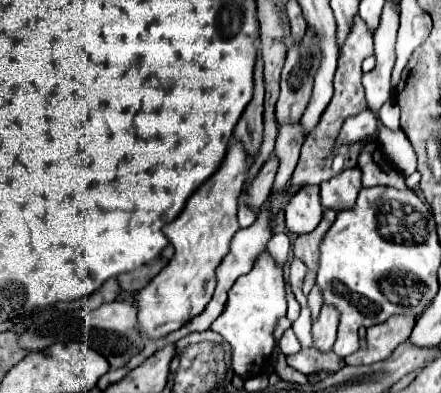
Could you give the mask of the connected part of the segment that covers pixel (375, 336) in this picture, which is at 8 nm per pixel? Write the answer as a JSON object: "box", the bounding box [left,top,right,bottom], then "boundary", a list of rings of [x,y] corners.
{"box":[344,315,416,365],"boundary":[[[394,315],[384,323],[368,327],[366,329],[366,347],[348,355],[344,359],[346,365],[370,365],[370,363],[390,357],[392,351],[410,337],[414,323],[416,323],[414,317]]]}

